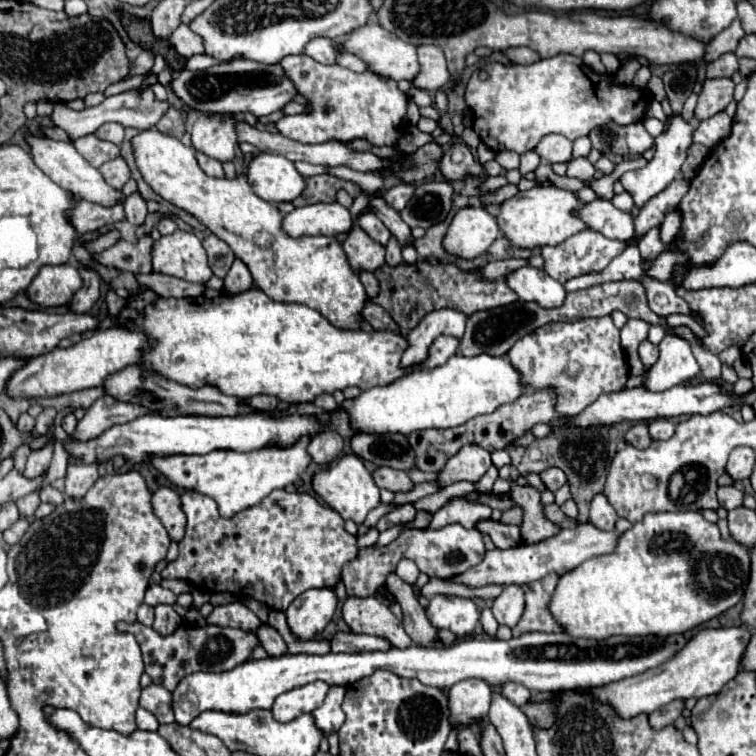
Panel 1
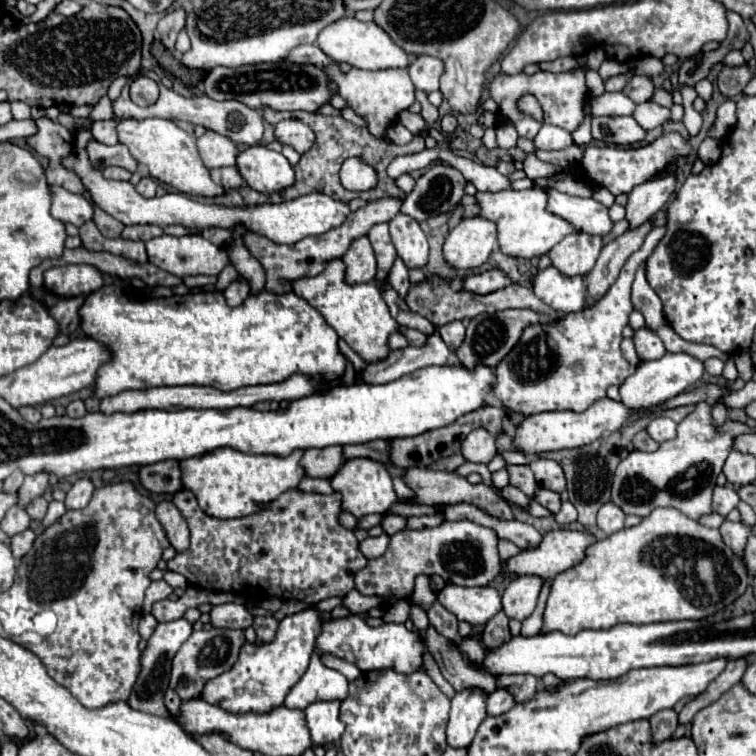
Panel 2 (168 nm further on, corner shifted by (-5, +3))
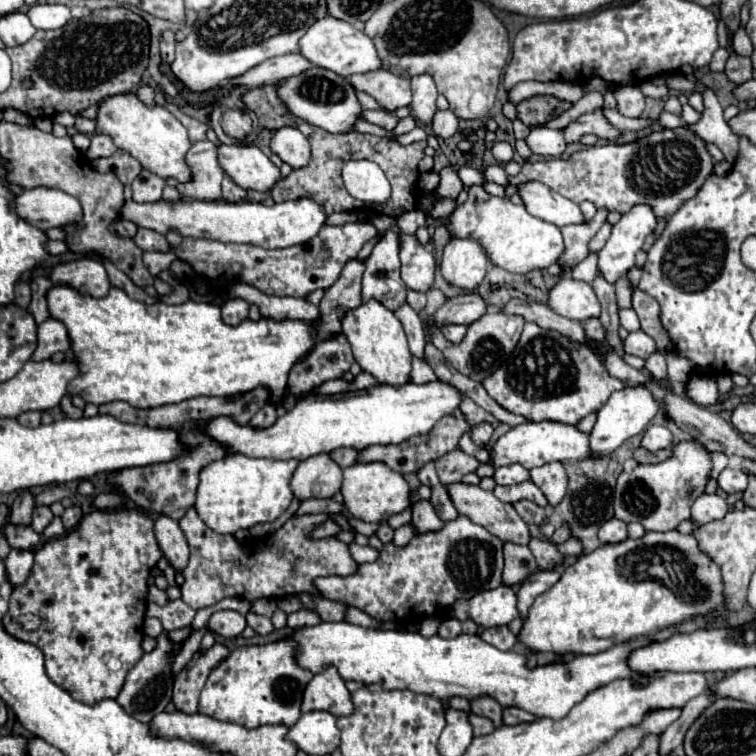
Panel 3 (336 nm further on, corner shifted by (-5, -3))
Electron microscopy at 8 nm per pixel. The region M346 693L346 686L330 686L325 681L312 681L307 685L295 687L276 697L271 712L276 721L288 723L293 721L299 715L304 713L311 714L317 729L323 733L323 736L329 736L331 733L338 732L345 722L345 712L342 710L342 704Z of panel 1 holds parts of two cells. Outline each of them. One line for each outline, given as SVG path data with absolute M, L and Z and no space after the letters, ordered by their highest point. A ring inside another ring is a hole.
M312 681L307 685L295 687L276 697L271 712L276 721L288 723L304 713L311 714L325 701L331 686L325 681Z
M331 686L323 704L311 713L314 724L323 736L338 732L345 722L345 712L342 710L345 693L346 686Z

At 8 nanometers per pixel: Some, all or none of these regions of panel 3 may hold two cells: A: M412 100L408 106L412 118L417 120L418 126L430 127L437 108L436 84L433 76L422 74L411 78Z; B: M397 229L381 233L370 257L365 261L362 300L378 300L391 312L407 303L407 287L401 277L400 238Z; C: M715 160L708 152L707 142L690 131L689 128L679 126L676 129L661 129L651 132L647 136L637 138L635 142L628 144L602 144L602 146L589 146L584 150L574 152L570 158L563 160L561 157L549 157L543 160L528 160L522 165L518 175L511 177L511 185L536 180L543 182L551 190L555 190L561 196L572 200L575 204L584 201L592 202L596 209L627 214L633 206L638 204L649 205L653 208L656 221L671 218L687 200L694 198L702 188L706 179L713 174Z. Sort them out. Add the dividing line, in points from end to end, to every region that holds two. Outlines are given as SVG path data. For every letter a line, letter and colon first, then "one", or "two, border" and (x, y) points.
A: one
B: one
C: one

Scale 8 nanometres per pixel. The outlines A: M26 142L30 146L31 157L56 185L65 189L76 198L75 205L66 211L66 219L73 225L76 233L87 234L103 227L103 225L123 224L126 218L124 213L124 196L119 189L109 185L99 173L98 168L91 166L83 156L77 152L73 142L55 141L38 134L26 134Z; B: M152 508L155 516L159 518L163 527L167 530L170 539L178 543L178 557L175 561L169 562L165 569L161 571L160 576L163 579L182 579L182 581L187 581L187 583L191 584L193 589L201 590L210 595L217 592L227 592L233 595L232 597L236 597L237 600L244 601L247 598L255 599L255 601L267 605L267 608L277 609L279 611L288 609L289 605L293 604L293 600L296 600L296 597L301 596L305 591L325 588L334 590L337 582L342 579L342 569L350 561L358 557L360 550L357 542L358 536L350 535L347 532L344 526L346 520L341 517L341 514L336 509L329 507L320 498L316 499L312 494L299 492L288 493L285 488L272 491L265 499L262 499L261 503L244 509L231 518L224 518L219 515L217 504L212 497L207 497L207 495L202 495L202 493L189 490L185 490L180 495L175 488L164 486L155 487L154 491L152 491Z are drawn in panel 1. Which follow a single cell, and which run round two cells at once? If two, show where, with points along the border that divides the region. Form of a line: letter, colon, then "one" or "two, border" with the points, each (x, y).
A: two, border (76, 200), (82, 198), (103, 206), (111, 206), (119, 200), (123, 200)
B: two, border (180, 495), (179, 503), (185, 515), (185, 529), (184, 535), (178, 541), (178, 544)

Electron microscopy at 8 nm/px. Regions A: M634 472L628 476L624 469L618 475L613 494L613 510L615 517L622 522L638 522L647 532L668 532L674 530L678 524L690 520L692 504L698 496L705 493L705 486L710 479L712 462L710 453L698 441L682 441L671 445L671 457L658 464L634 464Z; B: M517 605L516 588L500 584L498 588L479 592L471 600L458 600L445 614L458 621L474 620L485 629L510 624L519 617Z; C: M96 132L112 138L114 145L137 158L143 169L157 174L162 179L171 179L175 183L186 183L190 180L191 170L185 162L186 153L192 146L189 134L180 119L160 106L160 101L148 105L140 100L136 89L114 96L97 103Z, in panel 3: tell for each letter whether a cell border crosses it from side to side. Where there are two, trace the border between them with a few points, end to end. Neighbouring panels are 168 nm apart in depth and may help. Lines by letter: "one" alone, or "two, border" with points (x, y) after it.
A: one
B: one
C: one

